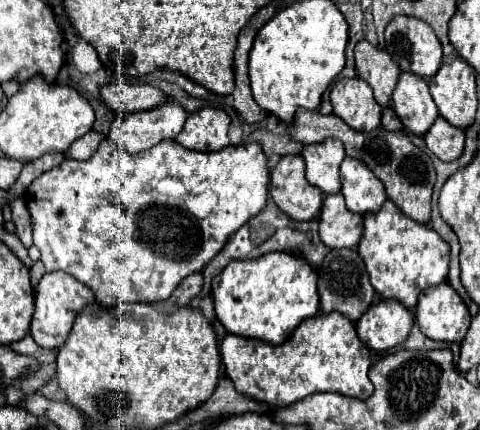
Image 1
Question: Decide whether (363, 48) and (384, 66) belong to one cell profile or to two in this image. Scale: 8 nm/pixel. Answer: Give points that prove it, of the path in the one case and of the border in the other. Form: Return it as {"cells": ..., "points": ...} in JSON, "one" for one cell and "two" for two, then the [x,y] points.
{"cells":"one","points":[[373,57]]}

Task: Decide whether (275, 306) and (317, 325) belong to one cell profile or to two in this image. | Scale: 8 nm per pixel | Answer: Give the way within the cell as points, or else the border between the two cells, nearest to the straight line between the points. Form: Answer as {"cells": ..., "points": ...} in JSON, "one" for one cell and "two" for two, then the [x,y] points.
{"cells":"two","points":[[251,338],[268,342],[268,344],[281,344],[294,334],[296,328],[305,319],[312,318],[312,316],[316,316],[320,312]]}

